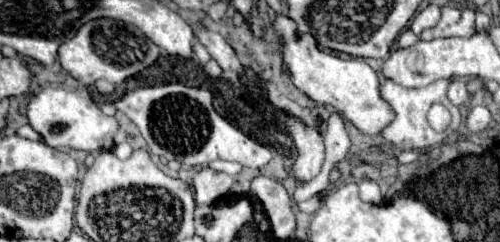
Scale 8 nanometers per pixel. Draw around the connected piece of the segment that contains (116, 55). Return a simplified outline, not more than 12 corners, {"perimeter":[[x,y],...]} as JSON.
{"perimeter":[[115,19],[85,23],[59,47],[85,85],[119,85],[153,65],[159,47]]}

